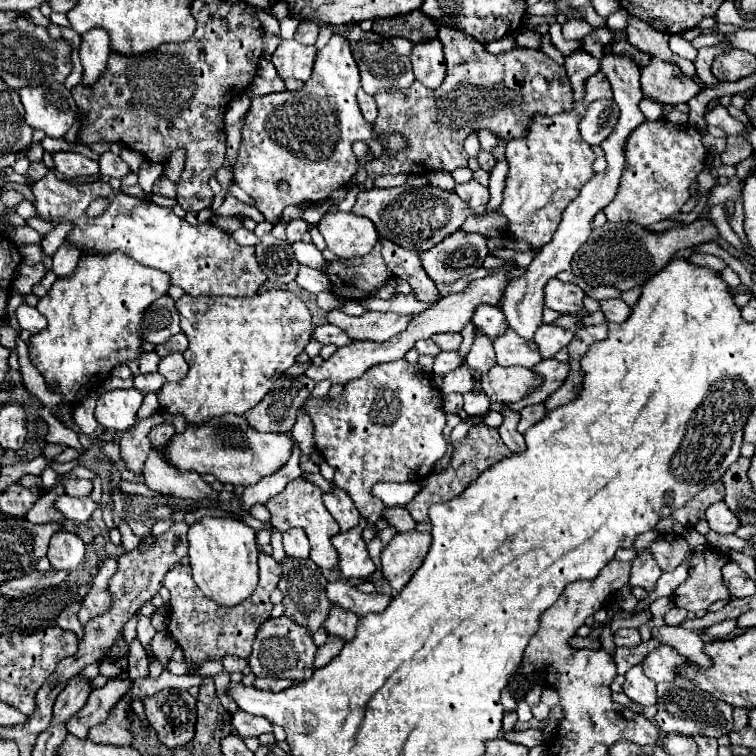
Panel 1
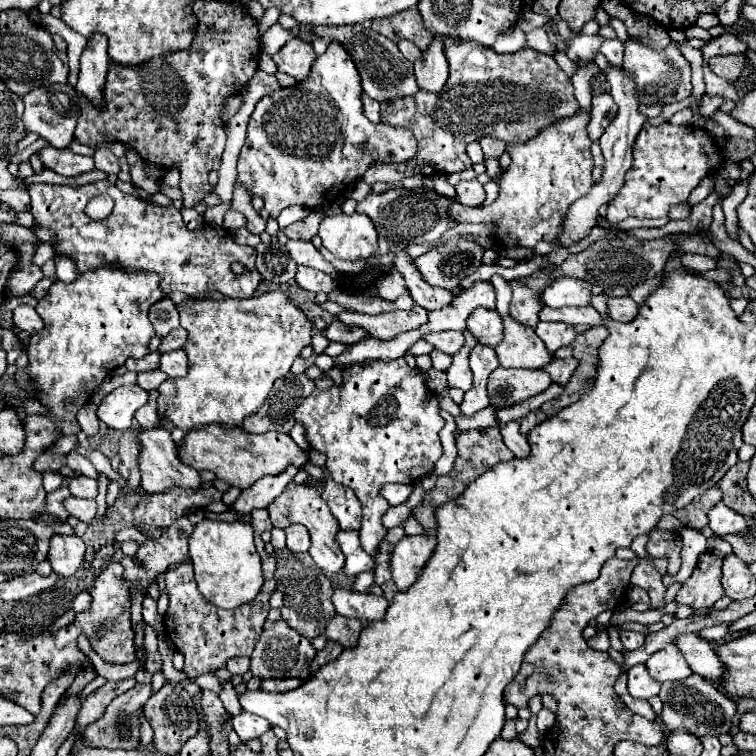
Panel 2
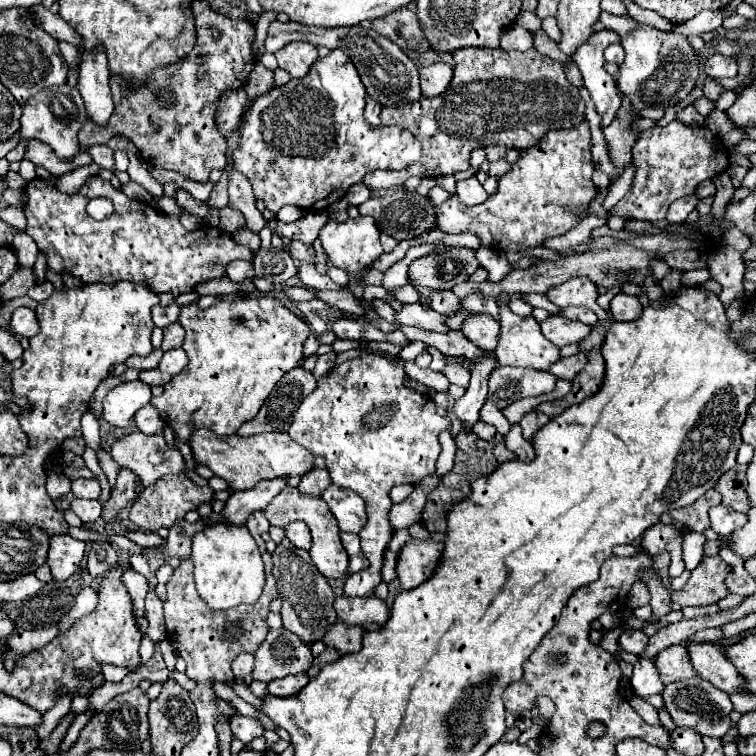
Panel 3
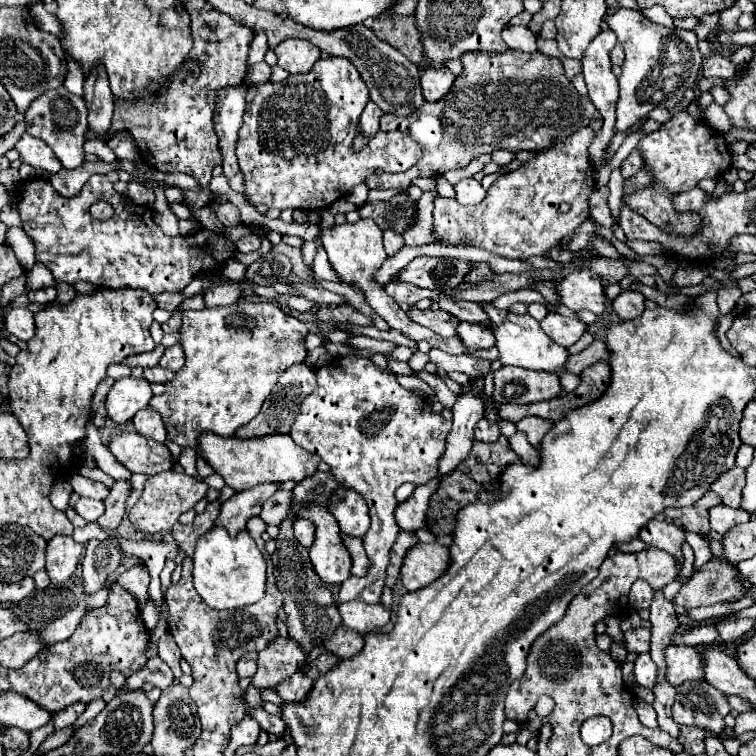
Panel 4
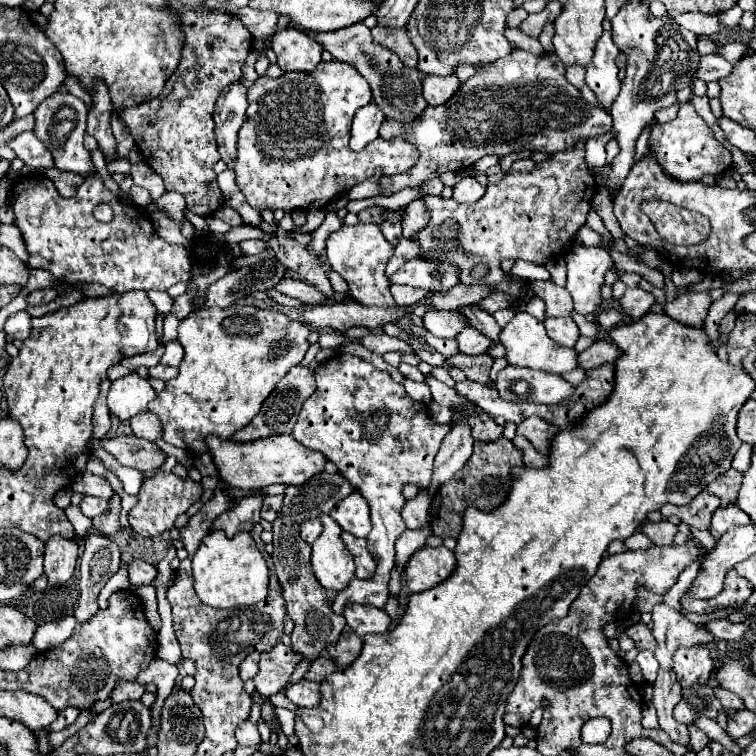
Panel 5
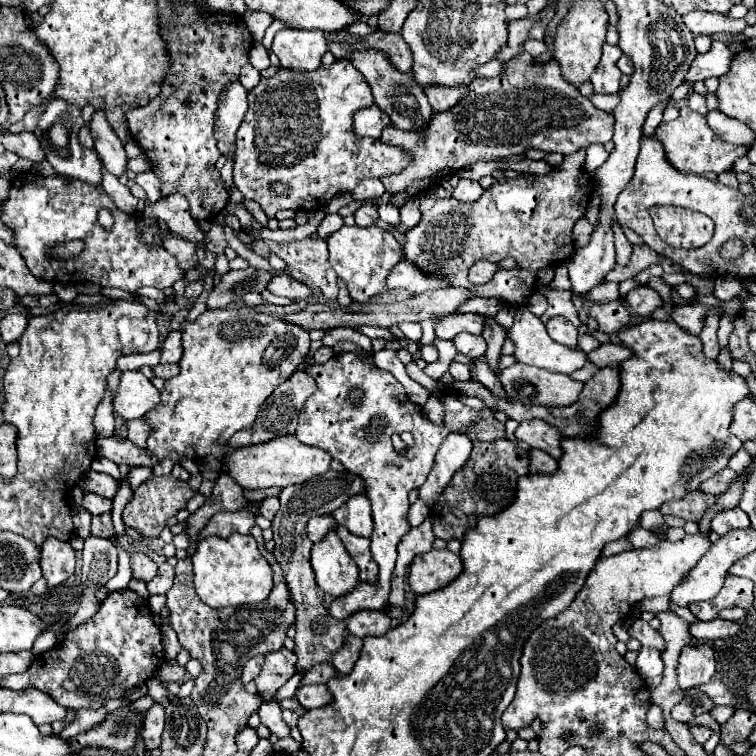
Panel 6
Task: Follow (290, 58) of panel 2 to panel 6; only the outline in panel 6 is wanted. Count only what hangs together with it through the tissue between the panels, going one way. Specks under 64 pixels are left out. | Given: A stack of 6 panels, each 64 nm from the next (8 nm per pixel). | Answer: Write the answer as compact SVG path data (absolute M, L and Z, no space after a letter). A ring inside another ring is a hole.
M282 28L272 42L272 52L278 56L280 66L290 70L316 70L326 50L326 34L322 30Z

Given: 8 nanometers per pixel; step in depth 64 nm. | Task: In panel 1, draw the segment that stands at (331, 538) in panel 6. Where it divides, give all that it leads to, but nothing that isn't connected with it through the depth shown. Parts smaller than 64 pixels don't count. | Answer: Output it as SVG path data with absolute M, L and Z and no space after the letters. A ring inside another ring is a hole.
M296 478L292 480L278 496L270 498L268 500L268 510L272 514L272 526L286 532L288 528L294 528L294 526L300 526L304 528L312 548L310 548L310 558L320 566L320 568L326 568L326 570L332 570L332 568L338 568L338 556L336 556L336 548L332 548L332 536L340 532L340 528L336 528L336 520L332 520L332 516L328 516L328 510L324 508L324 502L322 502L322 490L318 486L314 486L312 482L306 482L302 478Z

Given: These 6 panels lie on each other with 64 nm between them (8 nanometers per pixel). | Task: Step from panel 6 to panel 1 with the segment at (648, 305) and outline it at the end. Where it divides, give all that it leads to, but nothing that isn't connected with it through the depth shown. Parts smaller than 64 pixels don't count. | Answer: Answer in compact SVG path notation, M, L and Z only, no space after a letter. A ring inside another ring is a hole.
M616 298L616 300L602 300L602 312L610 322L618 322L620 324L632 314L632 308L624 300Z

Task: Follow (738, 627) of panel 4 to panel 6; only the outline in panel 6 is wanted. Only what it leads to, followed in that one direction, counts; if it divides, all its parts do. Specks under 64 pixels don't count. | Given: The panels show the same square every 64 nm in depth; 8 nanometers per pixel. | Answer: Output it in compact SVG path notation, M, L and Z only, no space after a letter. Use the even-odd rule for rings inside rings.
M712 620L712 622L694 622L690 624L690 634L698 640L716 640L716 638L728 638L738 632L738 624L730 620Z

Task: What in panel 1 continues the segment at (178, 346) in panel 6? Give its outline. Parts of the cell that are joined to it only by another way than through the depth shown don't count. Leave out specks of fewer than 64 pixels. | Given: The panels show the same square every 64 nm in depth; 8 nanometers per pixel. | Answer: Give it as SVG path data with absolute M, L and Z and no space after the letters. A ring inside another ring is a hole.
M174 352L174 354L168 354L160 360L158 364L158 372L170 380L170 382L178 382L182 380L186 374L188 374L188 364L182 356L182 352Z

